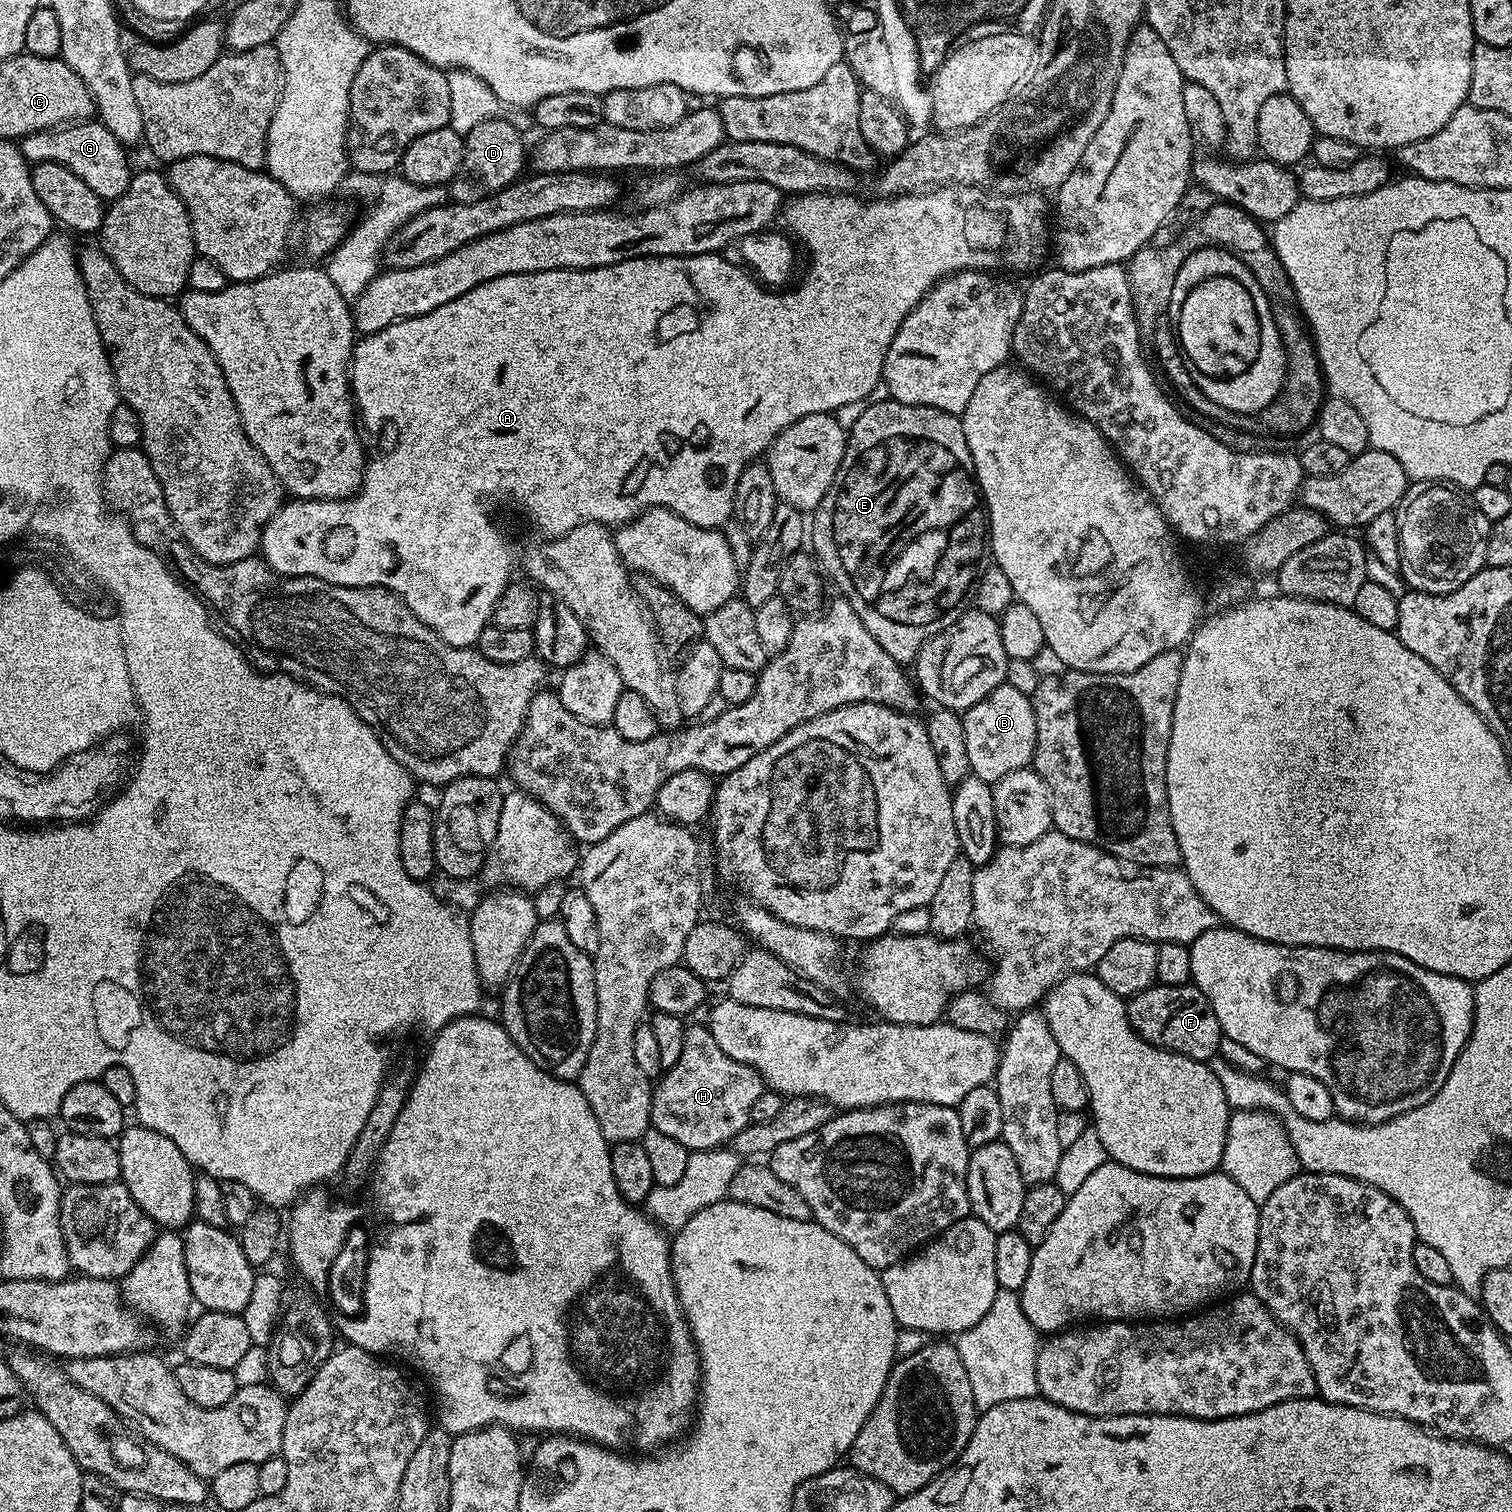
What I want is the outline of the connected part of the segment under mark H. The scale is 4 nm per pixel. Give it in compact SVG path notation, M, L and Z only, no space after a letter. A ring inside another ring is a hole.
M703 1024L685 1027L682 1054L658 1083L652 1090L651 1127L682 1142L689 1152L731 1145L734 1134L752 1123L754 1101L766 1091L764 1079L750 1066L727 1056Z

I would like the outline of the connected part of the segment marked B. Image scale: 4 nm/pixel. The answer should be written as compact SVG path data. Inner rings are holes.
M1005 682L998 685L985 700L970 706L963 713L963 718L971 775L994 786L1006 778L1006 774L1014 774L1014 770L1031 765L1036 749L1036 719L1032 701L1026 694L1021 694Z

